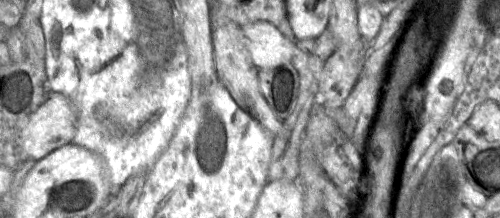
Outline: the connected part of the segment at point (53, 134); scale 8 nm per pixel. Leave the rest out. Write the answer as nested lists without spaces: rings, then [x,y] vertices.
[[[47,91],[44,101],[29,116],[21,132],[21,144],[28,160],[39,161],[54,150],[73,143],[78,116],[72,101],[62,93]]]

